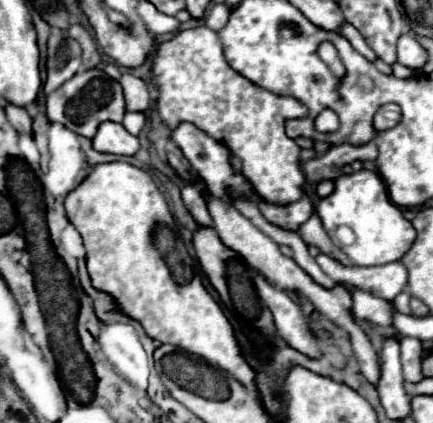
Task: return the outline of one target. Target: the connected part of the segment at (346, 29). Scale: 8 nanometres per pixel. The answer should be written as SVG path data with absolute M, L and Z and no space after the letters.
M342 23L340 25L340 33L352 43L352 47L358 51L358 53L362 53L368 61L374 61L376 59L376 55L372 53L372 49L366 45L366 41L364 41L364 37L356 31L356 27L352 27L352 23Z

